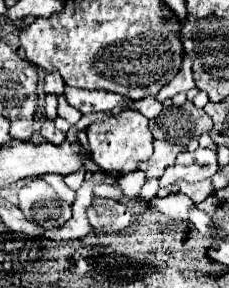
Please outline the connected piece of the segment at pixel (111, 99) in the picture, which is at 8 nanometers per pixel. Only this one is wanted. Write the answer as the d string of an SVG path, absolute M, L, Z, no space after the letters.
M65 87L67 103L75 109L79 109L83 115L89 115L93 111L109 111L115 105L123 105L126 97L116 93L103 93L103 91L87 91L87 89L73 89Z

